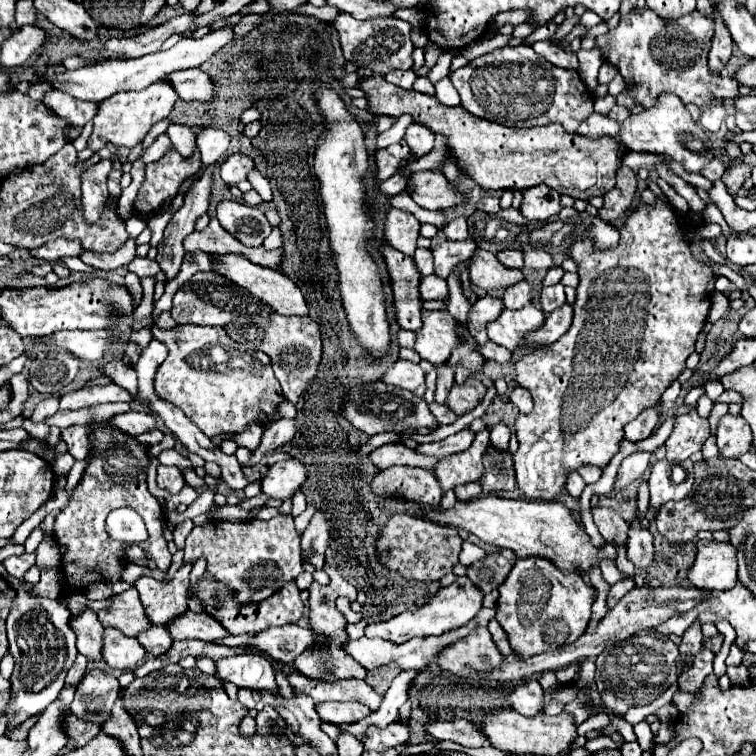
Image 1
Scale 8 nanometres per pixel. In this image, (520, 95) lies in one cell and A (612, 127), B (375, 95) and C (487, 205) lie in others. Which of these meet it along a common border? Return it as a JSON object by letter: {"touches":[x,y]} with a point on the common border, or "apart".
{"A":{"touches":[583,121]},"B":{"touches":[516,127]},"C":"apart"}

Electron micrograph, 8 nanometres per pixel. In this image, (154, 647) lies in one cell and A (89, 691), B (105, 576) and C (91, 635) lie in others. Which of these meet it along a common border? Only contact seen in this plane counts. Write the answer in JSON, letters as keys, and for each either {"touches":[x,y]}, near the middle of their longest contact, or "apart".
{"A":"apart","B":"apart","C":"apart"}

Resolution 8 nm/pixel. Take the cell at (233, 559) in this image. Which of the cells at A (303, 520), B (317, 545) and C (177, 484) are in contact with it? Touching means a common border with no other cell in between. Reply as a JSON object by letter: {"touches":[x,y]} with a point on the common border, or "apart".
{"A":{"touches":[295,527]},"B":{"touches":[300,542]},"C":"apart"}

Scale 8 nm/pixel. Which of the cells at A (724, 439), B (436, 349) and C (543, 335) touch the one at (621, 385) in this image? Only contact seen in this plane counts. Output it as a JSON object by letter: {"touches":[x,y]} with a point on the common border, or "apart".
{"A":"apart","B":"apart","C":{"touches":[568,328]}}

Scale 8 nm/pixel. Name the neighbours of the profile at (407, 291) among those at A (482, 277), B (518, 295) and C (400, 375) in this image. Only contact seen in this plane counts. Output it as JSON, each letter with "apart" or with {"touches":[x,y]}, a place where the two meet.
{"A":"apart","B":"apart","C":"apart"}

